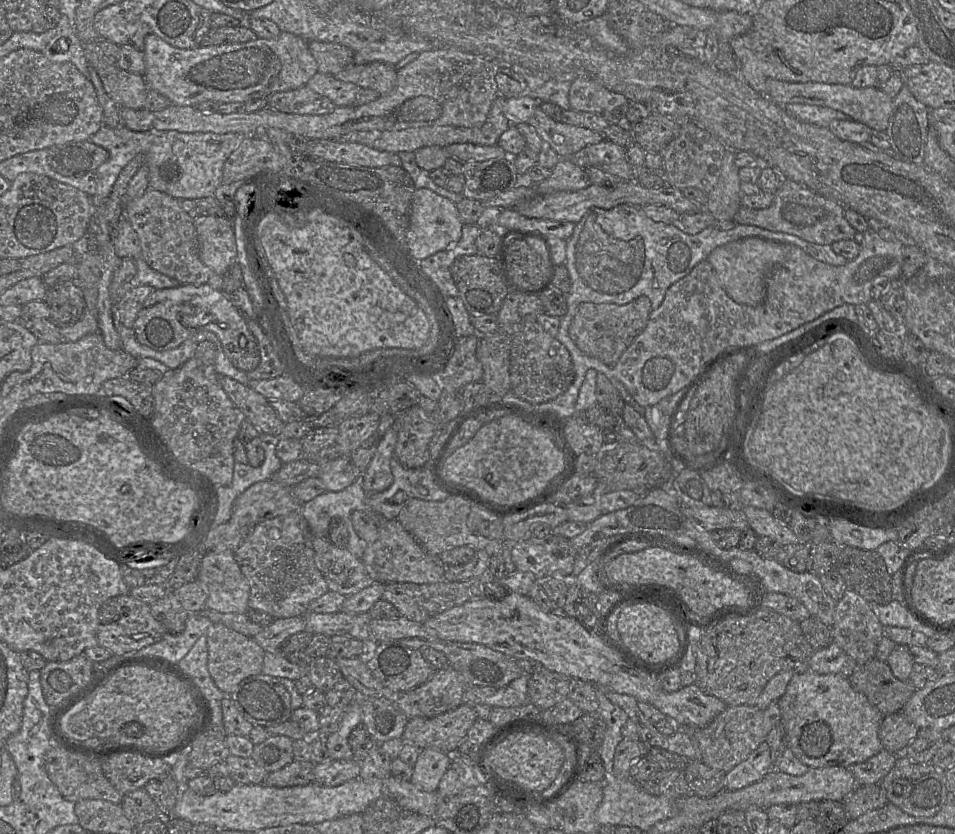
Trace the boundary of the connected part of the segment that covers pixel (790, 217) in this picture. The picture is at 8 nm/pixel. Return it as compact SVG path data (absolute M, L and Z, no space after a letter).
M783 177L783 182L774 192L774 200L768 208L752 209L741 206L735 214L734 221L736 224L792 234L819 245L831 245L840 240L858 240L859 234L846 220L844 211L840 203Z

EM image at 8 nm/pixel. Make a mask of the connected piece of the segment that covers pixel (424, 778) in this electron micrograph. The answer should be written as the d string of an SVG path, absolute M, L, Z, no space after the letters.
M436 748L423 749L414 766L410 781L422 791L436 792L451 763L452 755Z

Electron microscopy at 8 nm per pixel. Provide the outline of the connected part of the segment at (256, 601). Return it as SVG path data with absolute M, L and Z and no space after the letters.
M299 511L256 524L234 552L234 559L249 583L249 610L268 613L274 620L305 615L309 604L329 591L314 561L308 523Z

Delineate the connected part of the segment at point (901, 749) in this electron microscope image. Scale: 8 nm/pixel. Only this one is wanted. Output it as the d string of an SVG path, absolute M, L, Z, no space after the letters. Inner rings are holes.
M896 712L884 716L879 729L879 738L884 750L895 754L904 754L918 732L919 728L902 712Z

